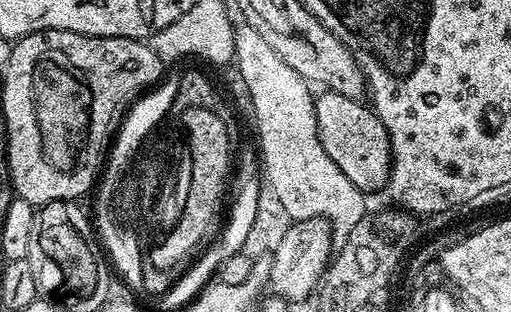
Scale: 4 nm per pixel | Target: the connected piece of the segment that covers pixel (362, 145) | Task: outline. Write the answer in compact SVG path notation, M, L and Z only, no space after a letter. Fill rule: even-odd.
M325 90L315 96L315 101L318 133L322 149L326 149L330 161L334 161L334 165L338 165L338 169L350 177L359 191L383 192L388 182L388 168L392 166L392 146L386 125L382 125L371 106L342 93Z

